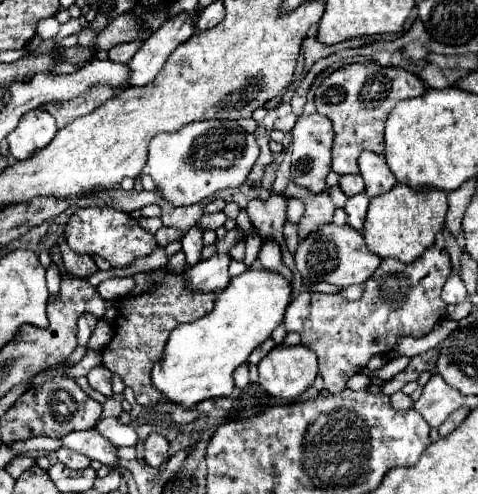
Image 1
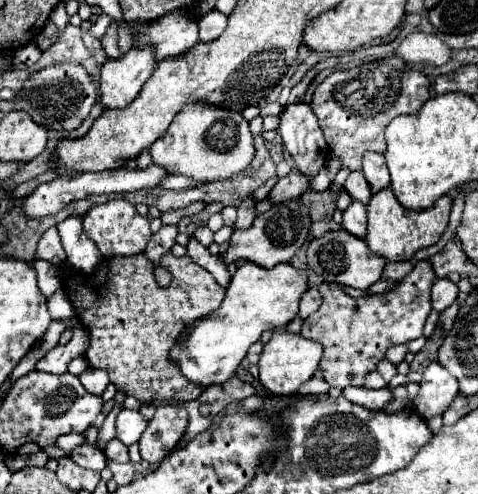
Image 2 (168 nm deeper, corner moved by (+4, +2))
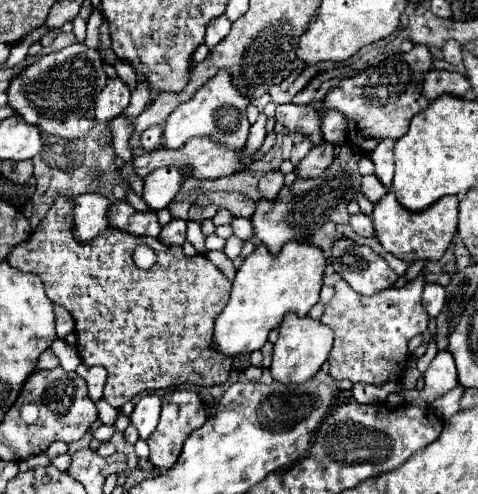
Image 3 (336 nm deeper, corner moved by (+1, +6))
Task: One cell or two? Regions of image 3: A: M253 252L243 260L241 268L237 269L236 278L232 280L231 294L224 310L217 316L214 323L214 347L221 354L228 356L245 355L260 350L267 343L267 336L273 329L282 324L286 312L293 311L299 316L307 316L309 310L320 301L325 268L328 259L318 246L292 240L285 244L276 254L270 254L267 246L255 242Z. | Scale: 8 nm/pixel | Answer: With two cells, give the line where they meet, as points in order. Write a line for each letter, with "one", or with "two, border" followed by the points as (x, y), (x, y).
A: one

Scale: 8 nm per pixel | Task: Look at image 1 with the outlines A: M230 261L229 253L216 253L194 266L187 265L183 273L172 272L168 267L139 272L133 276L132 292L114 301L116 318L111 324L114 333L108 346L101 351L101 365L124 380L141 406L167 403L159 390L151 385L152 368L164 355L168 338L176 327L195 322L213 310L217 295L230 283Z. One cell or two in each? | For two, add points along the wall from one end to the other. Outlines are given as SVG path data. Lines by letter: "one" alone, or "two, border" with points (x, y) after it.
A: two, border (183, 273), (184, 283), (191, 291), (213, 292), (216, 295)

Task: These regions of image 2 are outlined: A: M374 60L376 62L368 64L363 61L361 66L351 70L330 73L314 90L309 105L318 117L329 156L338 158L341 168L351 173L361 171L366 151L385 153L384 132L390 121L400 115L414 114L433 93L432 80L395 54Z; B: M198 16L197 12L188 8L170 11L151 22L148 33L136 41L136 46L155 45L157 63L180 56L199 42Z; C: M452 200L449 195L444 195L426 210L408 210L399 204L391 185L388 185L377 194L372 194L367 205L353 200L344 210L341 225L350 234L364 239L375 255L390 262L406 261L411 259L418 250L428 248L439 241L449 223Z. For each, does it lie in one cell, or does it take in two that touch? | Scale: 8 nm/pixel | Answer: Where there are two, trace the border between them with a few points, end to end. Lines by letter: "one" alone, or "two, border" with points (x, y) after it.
A: one
B: one
C: two, border (366, 205), (366, 230), (363, 235), (364, 238)

